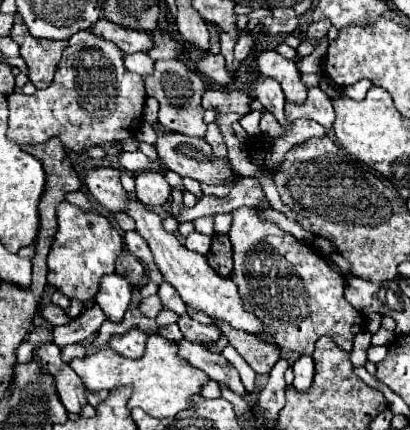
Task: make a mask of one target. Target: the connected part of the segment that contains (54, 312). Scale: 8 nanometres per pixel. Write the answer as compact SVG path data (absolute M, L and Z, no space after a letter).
M48 304L44 308L40 308L40 316L50 322L52 326L62 326L62 324L70 324L70 318L66 316L66 312L54 304Z

